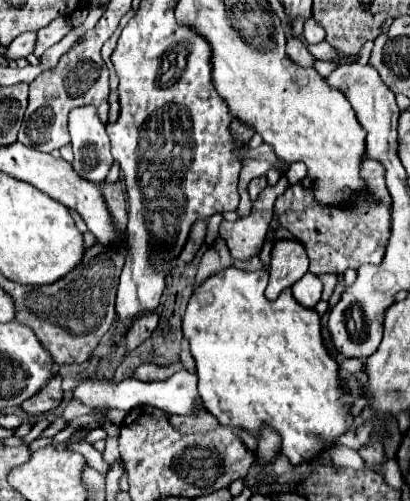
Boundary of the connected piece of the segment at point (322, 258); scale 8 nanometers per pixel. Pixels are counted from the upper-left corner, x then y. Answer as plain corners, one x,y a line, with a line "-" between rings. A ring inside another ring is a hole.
365,159
361,165
363,177
367,177
367,189
375,201
357,201
357,205
347,209
323,207
311,197
311,187
303,191
301,185
289,187
275,201
275,217
279,217
281,227
289,229
307,249
309,271
321,273
343,273
347,267
359,269
365,263
379,265
389,241
389,219
391,219
391,197
385,187
385,167
375,159

